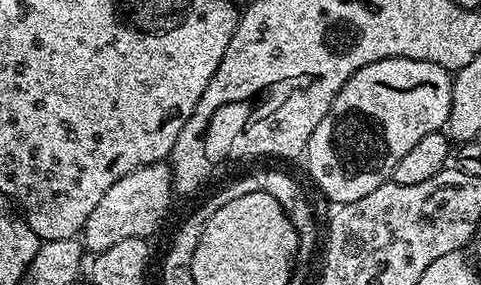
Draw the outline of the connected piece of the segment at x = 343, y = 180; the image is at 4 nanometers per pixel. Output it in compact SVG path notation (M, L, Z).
M395 57L354 71L342 91L338 91L326 119L322 119L322 123L314 127L314 135L310 135L306 158L313 183L336 207L354 203L354 199L362 199L362 195L370 195L374 187L382 187L391 178L394 167L398 167L398 159L402 159L422 135L439 133L447 126L451 102L452 77L449 70L438 67L438 63Z

